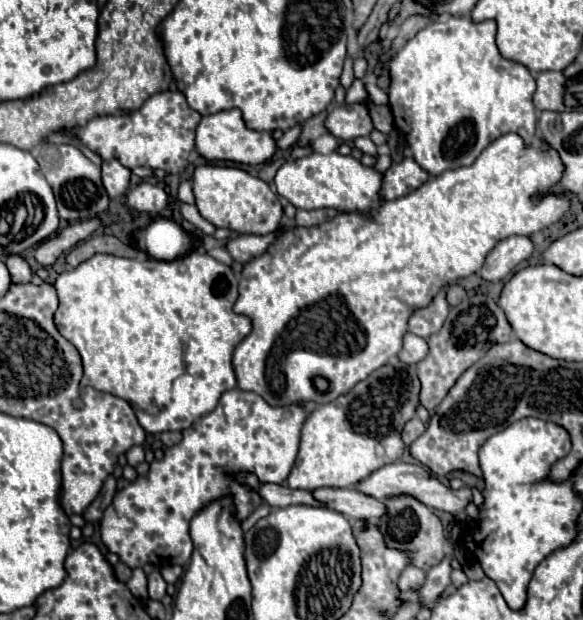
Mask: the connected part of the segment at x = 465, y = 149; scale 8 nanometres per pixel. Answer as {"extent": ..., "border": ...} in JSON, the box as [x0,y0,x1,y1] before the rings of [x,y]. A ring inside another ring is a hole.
{"extent":[388,16,536,176],"border":[[[448,16],[446,20],[434,20],[420,30],[388,62],[392,76],[388,96],[394,122],[404,132],[414,160],[432,176],[450,168],[470,166],[492,140],[506,132],[520,134],[526,144],[535,139],[536,110],[532,104],[532,96],[536,92],[535,79],[526,66],[506,60],[498,52],[494,36],[494,20],[474,22],[470,16]]]}

